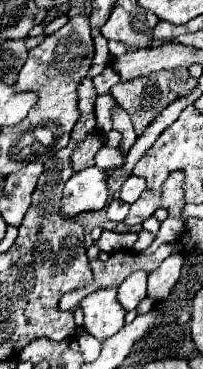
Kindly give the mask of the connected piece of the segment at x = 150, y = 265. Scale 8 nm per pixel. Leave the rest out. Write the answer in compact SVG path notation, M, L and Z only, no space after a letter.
M163 243L153 255L117 251L117 253L111 253L111 257L107 261L93 259L93 261L89 261L89 267L93 271L93 281L85 287L77 289L77 293L63 295L59 307L61 307L61 311L71 311L89 293L93 293L97 289L107 289L107 287L119 287L123 283L123 279L137 269L155 271L163 263L163 259L169 255L171 255L171 245Z

